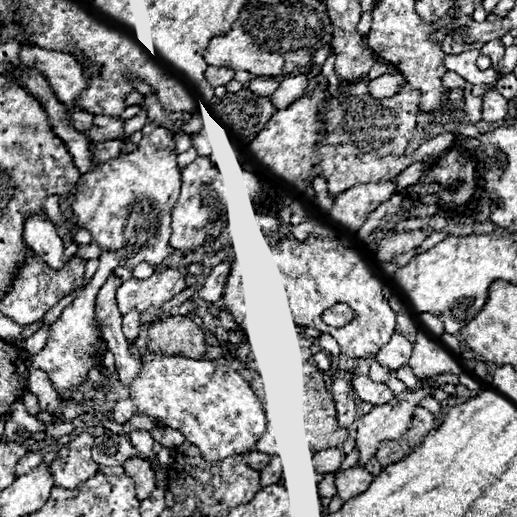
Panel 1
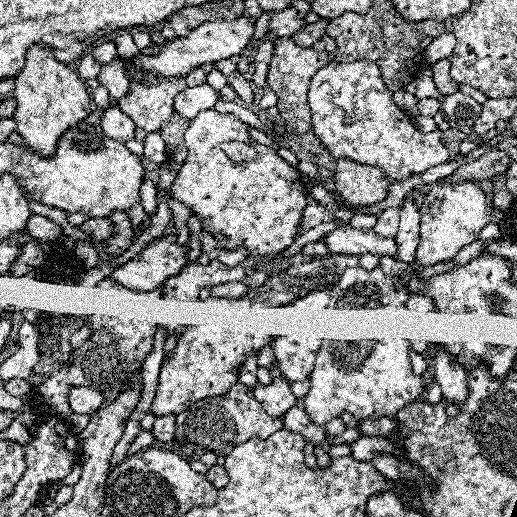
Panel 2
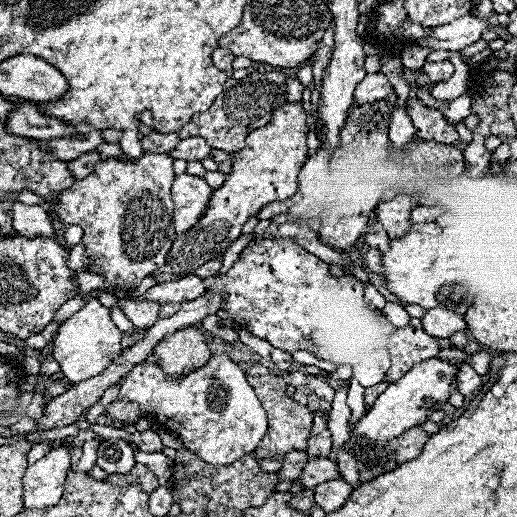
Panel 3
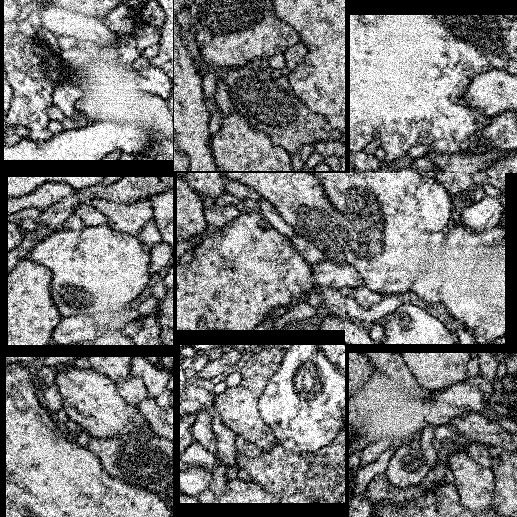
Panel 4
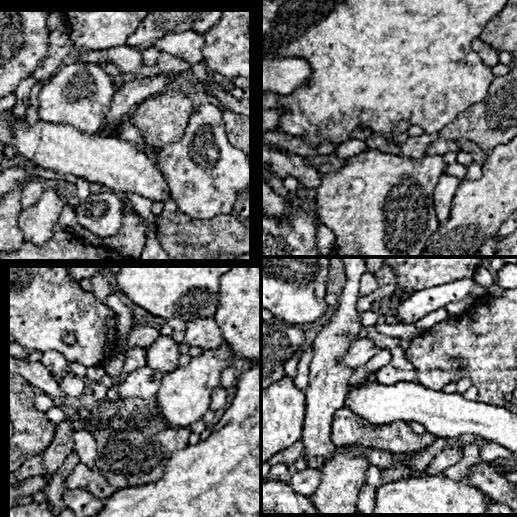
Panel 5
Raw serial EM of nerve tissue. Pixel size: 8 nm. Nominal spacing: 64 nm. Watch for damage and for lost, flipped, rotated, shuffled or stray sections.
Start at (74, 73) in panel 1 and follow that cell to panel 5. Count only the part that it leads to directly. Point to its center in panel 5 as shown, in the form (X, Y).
(283, 76)

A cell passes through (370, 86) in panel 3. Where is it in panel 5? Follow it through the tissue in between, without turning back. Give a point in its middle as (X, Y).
(363, 351)

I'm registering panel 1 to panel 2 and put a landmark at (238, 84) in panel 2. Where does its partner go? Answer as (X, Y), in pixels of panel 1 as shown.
(360, 383)

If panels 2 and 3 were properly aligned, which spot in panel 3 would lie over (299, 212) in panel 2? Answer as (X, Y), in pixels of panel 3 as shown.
(233, 299)

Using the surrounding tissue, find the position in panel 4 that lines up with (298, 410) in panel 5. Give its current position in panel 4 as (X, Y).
(223, 154)

